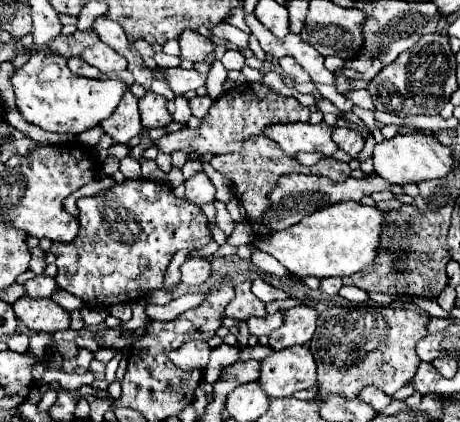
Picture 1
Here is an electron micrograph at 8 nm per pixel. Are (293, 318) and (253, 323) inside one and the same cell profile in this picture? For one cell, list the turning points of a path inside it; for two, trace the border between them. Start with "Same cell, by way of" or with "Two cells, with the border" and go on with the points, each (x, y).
Two cells, with the border (269, 336), (276, 329), (278, 329), (278, 327), (282, 326), (283, 312)

